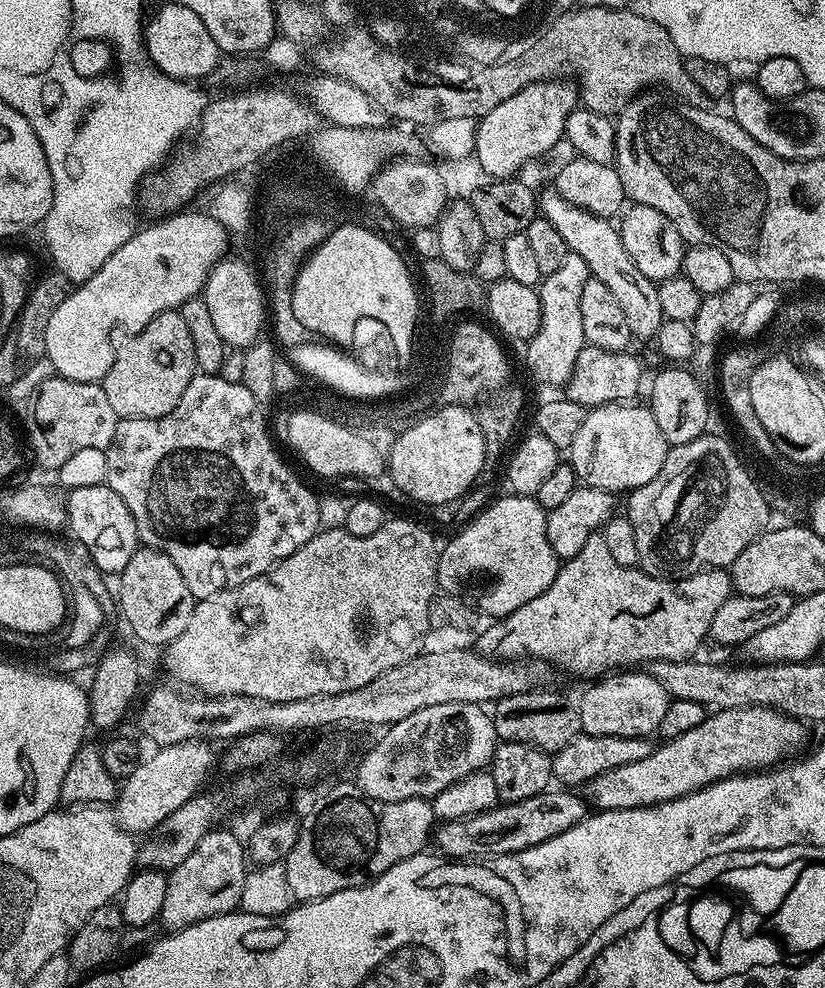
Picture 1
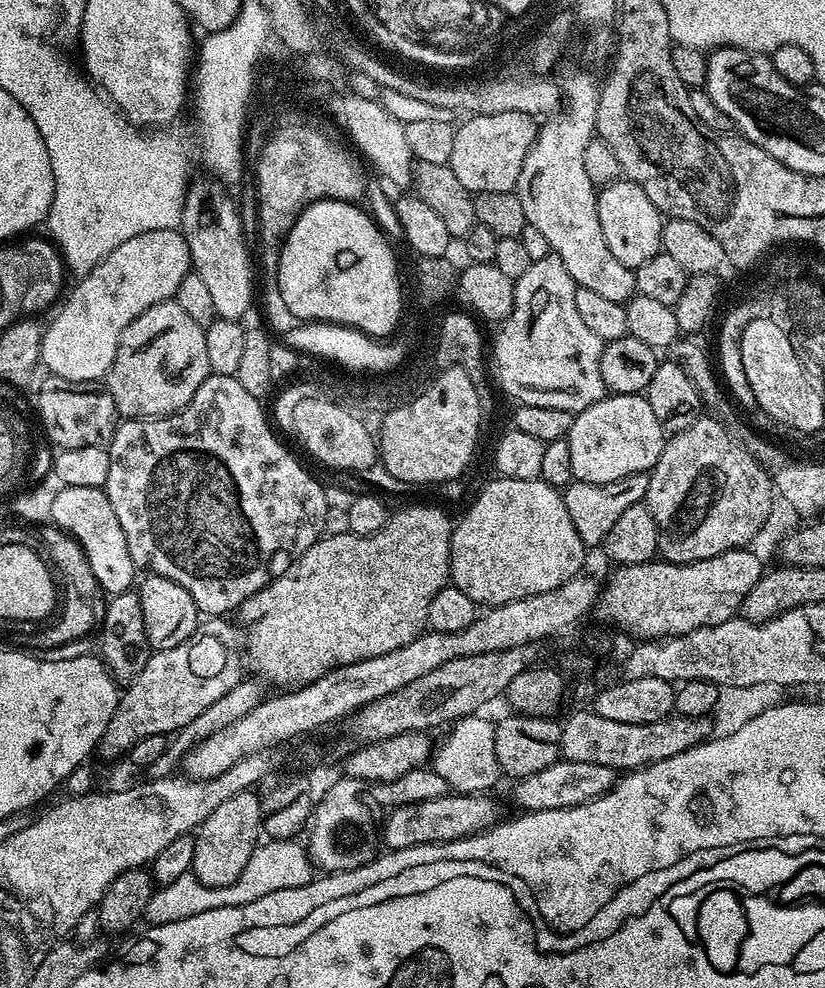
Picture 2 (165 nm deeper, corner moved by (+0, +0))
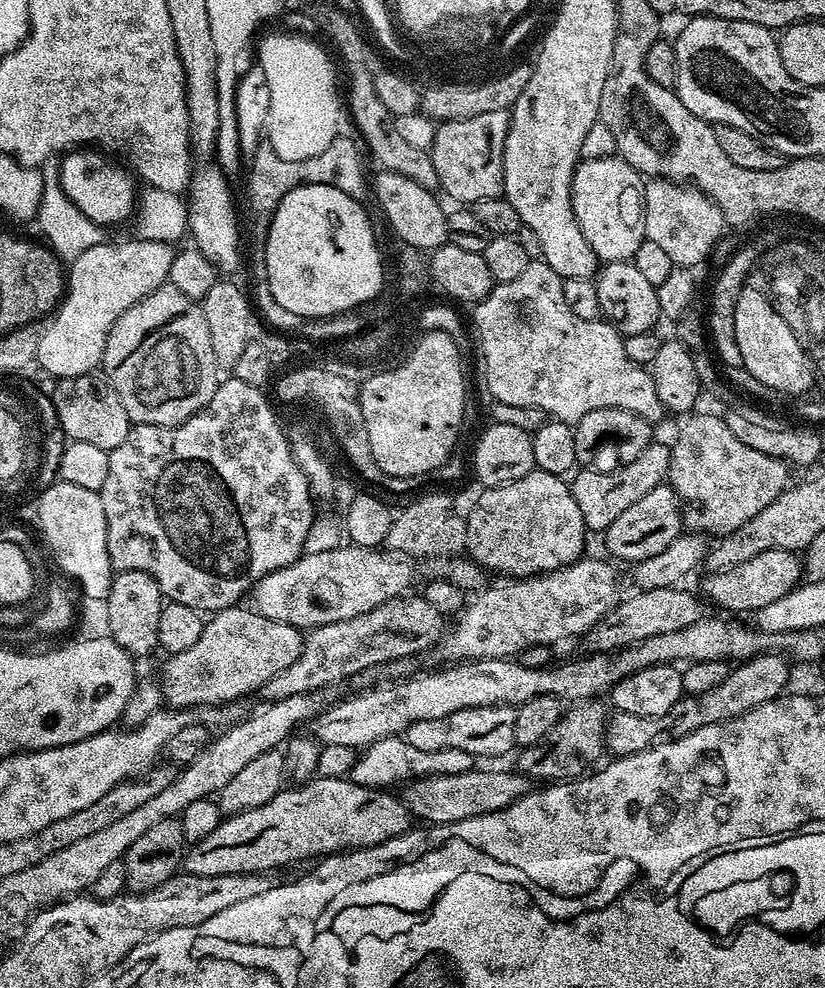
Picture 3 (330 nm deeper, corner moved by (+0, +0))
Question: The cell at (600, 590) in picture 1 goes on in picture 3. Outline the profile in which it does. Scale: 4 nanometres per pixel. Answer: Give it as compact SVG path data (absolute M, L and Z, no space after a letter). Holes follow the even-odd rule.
M766 550L750 558L750 562L742 562L739 566L721 572L708 572L705 577L699 591L709 601L712 599L718 607L725 608L728 611L725 613L728 614L740 614L736 612L754 614L762 606L770 606L770 602L778 602L778 598L782 598L801 583L802 560L795 552Z

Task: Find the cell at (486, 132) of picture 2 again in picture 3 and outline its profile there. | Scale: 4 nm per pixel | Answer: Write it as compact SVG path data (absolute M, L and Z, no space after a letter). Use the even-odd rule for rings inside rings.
M490 110L478 118L445 120L436 129L430 149L439 187L460 206L477 204L482 198L494 198L504 190L504 143L508 133L508 112Z

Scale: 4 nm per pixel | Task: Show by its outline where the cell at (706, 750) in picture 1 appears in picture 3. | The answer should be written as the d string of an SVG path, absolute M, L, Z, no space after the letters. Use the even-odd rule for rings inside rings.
M473 770L466 774L442 774L441 776L421 776L405 783L402 799L417 821L425 820L428 826L453 824L466 818L478 818L482 814L511 808L515 800L527 796L530 781L518 771L479 772ZM404 791L404 792L403 792Z

